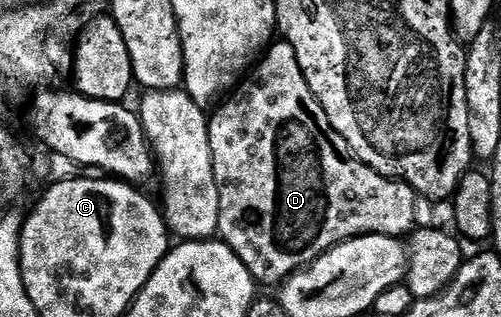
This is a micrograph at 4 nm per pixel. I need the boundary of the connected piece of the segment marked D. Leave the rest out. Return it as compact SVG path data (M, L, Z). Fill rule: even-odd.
M275 40L261 54L260 60L245 74L241 84L213 110L208 124L210 127L212 167L214 168L218 194L220 195L220 219L218 220L217 236L237 255L240 263L244 263L244 267L248 267L248 271L254 276L255 282L262 284L263 281L266 285L274 285L273 287L281 286L282 282L291 273L297 273L299 269L305 269L320 254L327 253L329 249L335 249L337 245L350 241L353 237L367 237L369 233L375 233L376 235L402 239L415 228L416 222L414 220L418 217L420 201L414 189L411 185L407 185L405 181L395 181L393 177L380 175L375 169L368 167L359 157L355 157L350 152L348 143L334 130L324 107L316 99L316 95L312 95L312 91L300 71L296 51L292 51L292 47L287 41Z

